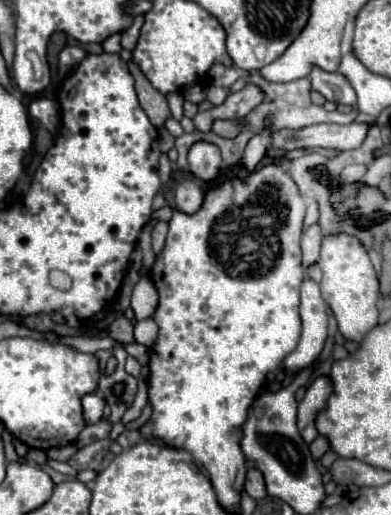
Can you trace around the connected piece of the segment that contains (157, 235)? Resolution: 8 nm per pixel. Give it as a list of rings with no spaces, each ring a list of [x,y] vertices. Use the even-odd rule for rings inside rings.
[[[158,220],[156,226],[152,228],[152,246],[154,246],[154,254],[158,254],[158,252],[164,248],[166,232],[168,232],[168,224],[166,224],[164,220]]]

